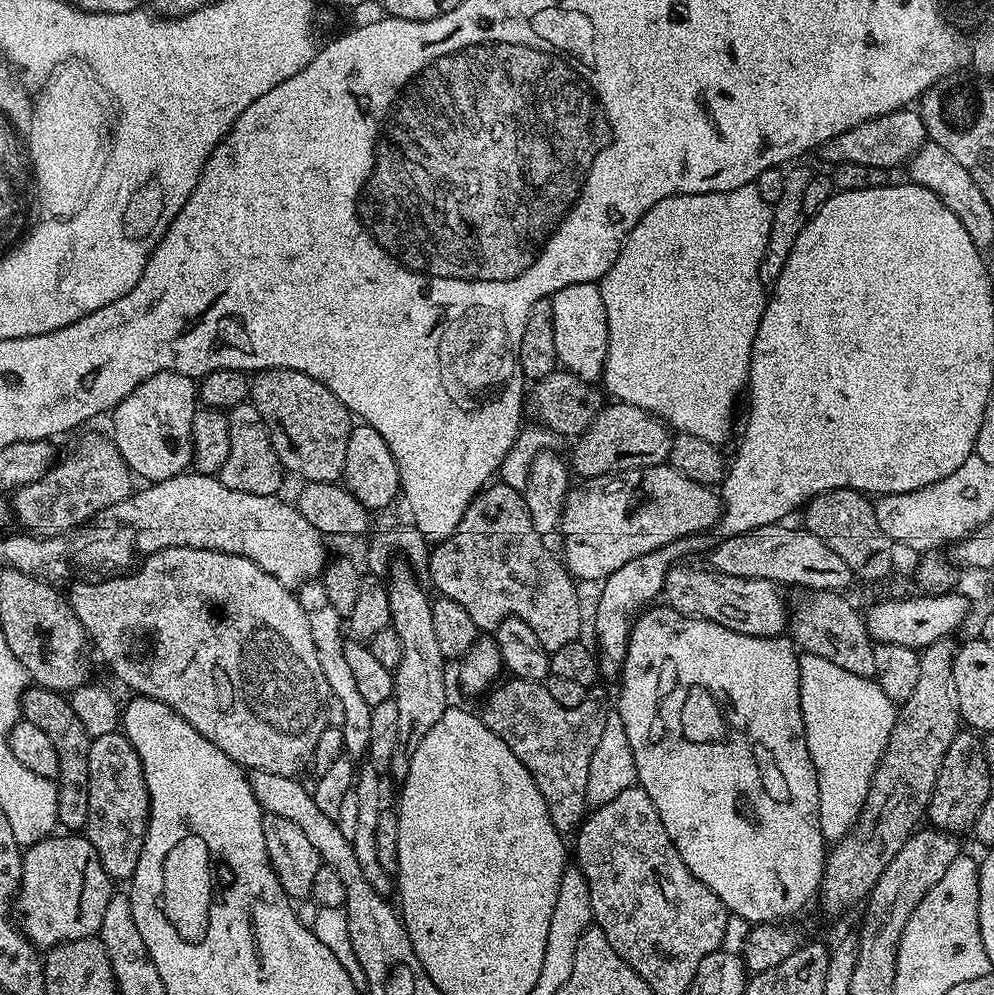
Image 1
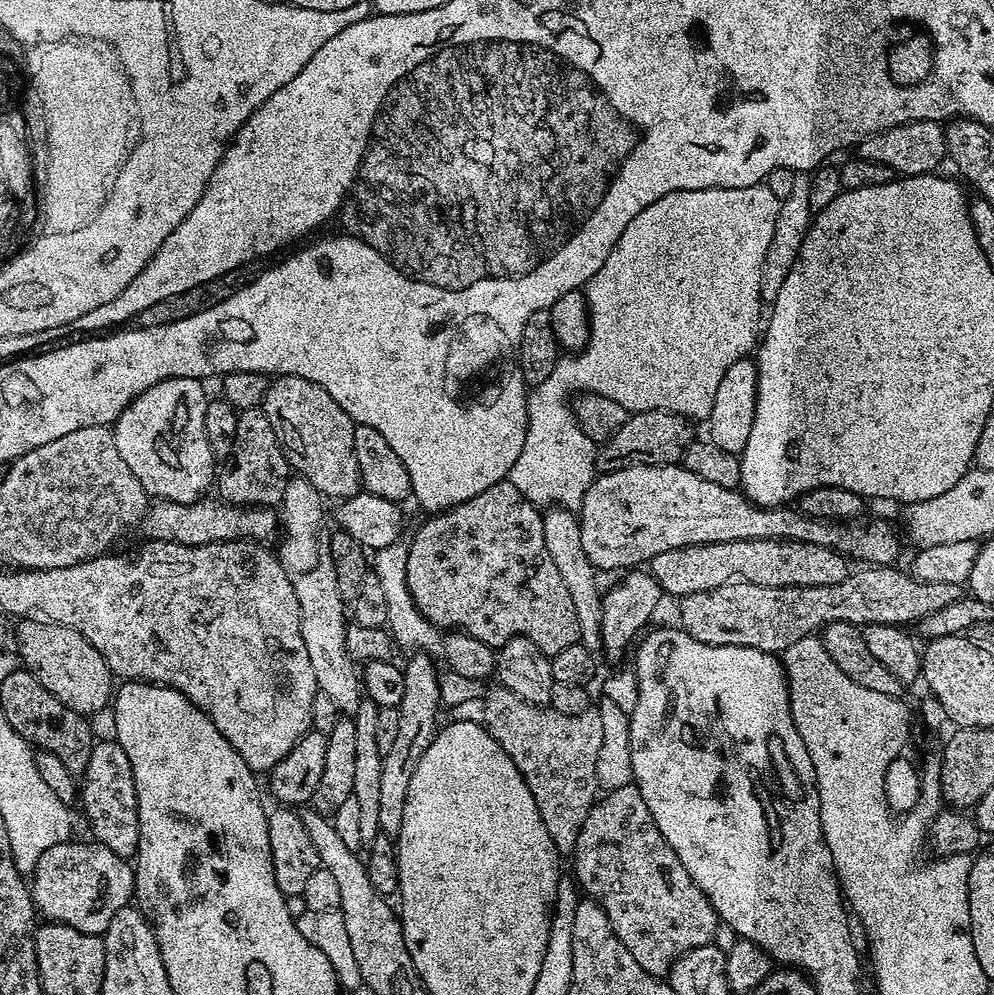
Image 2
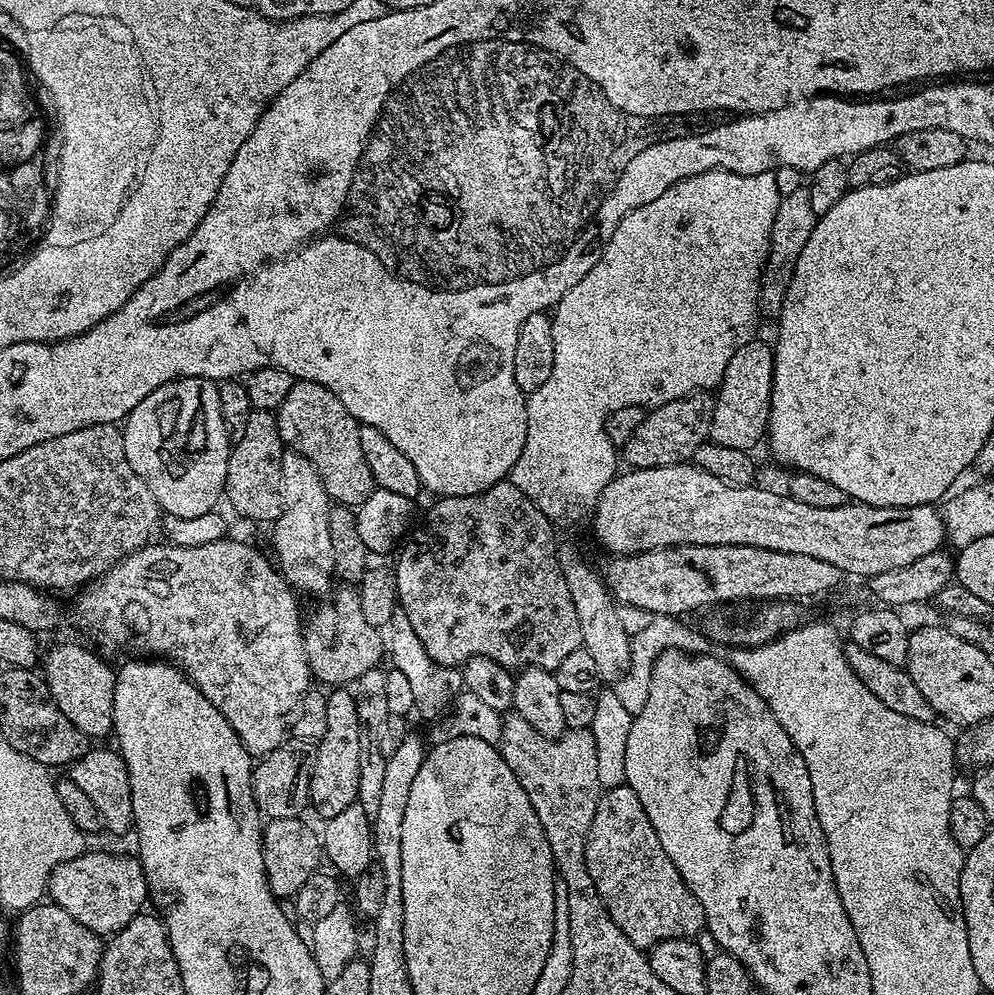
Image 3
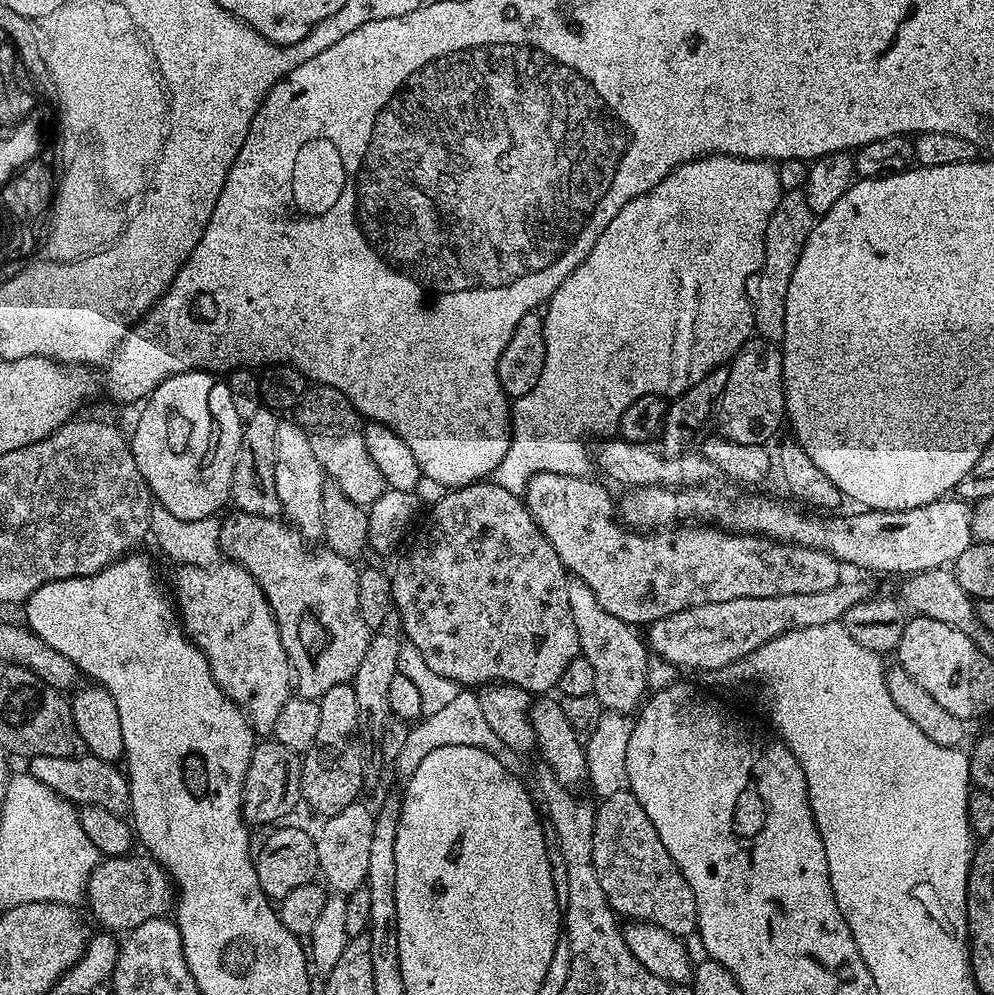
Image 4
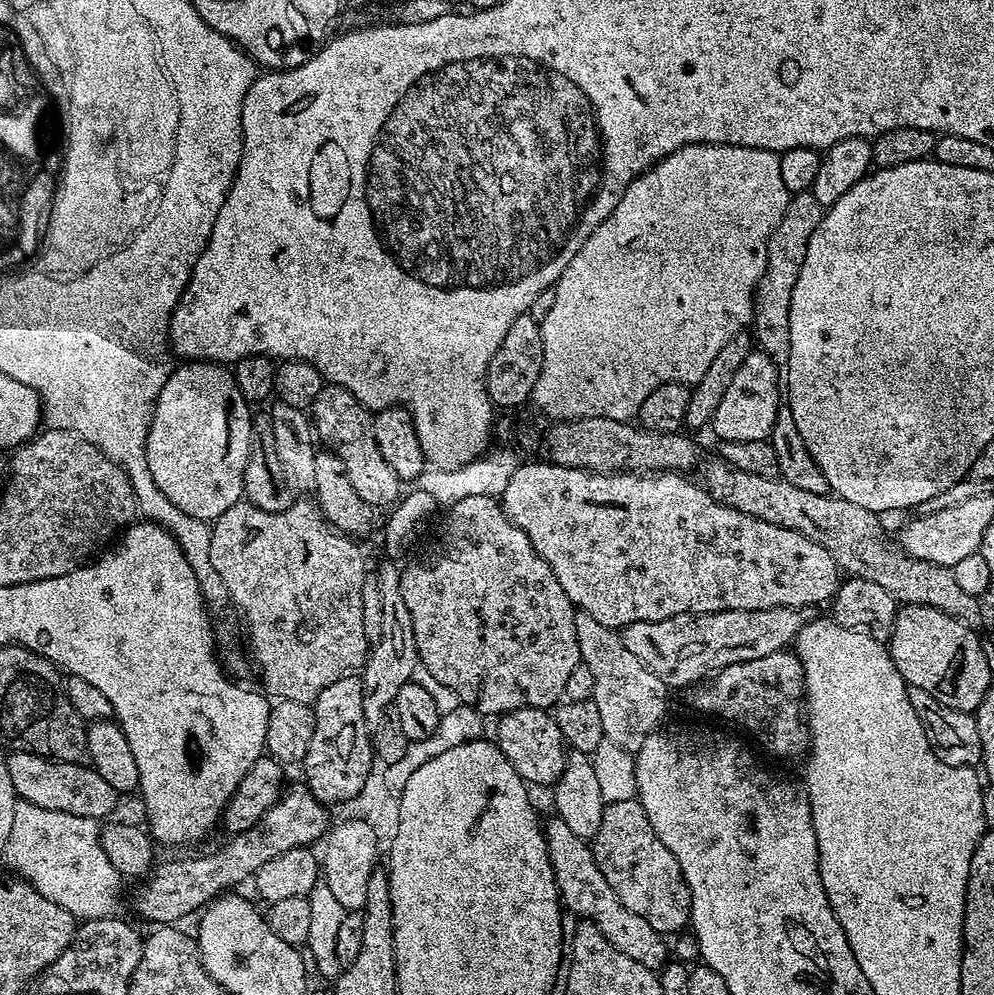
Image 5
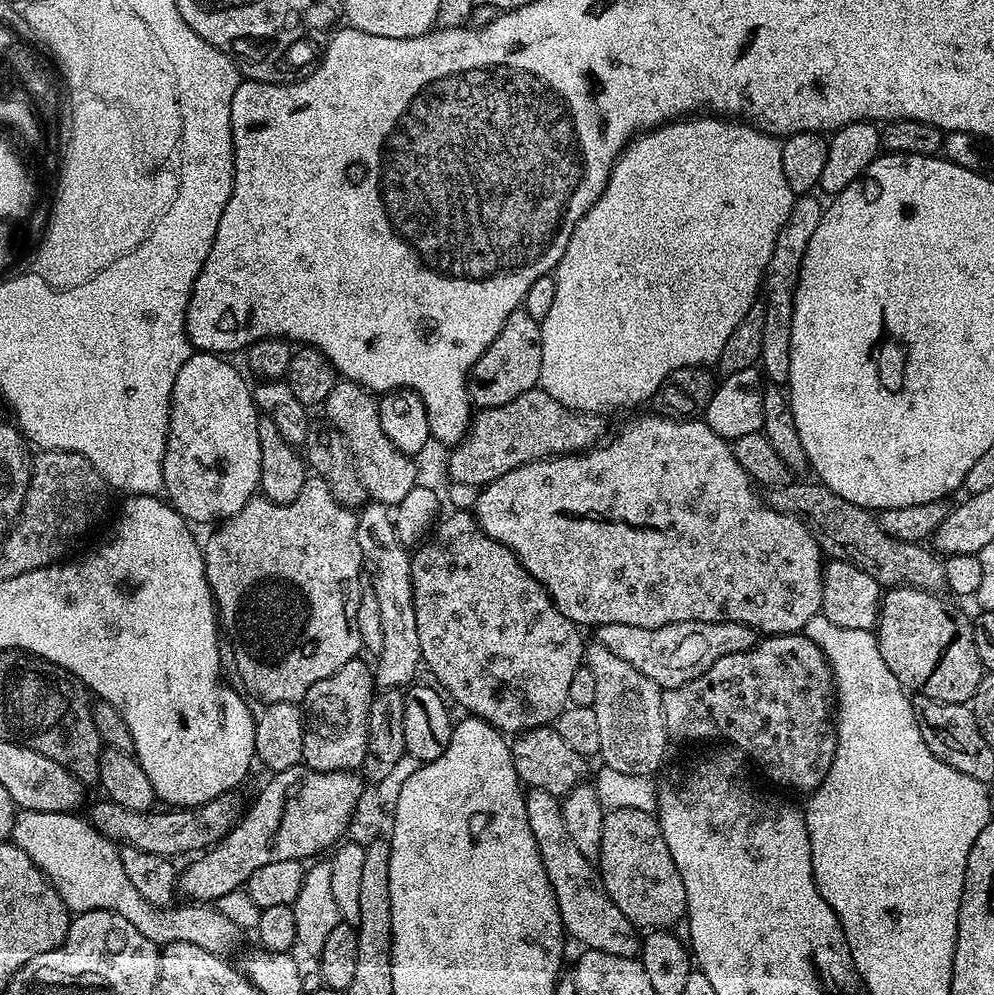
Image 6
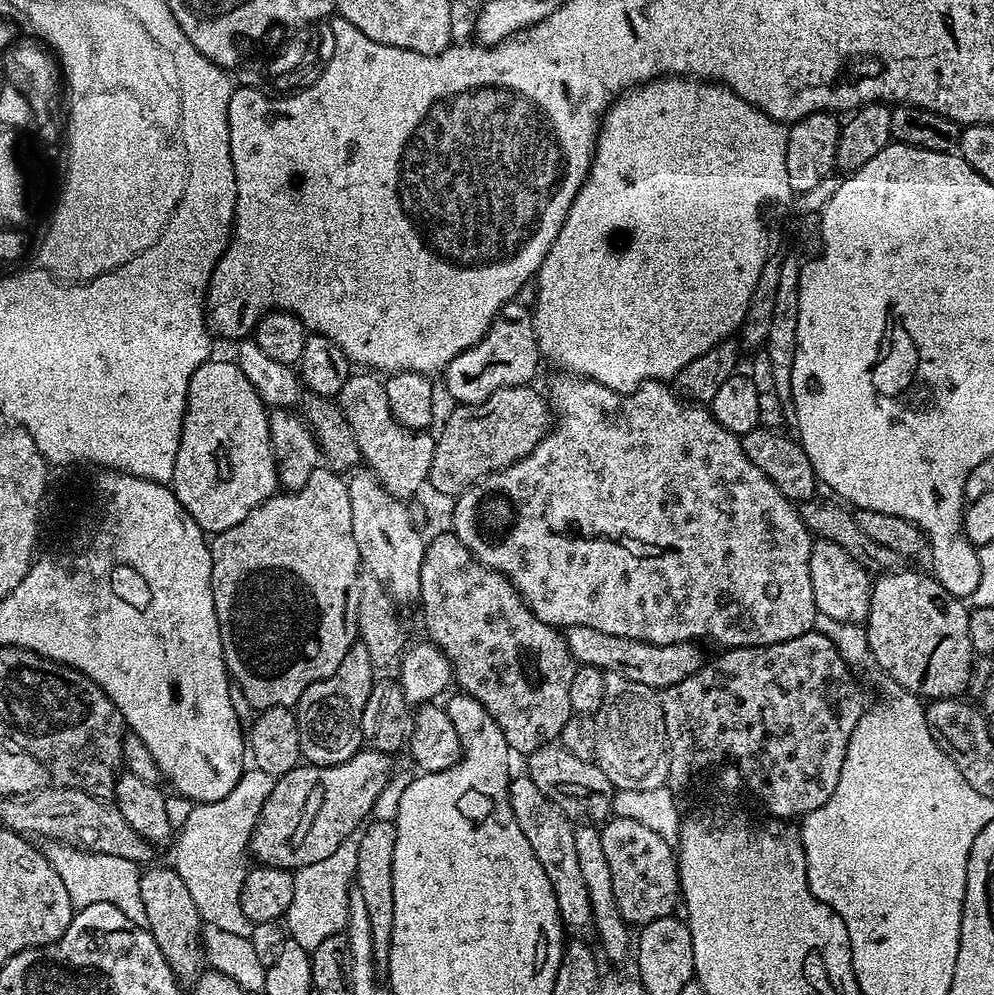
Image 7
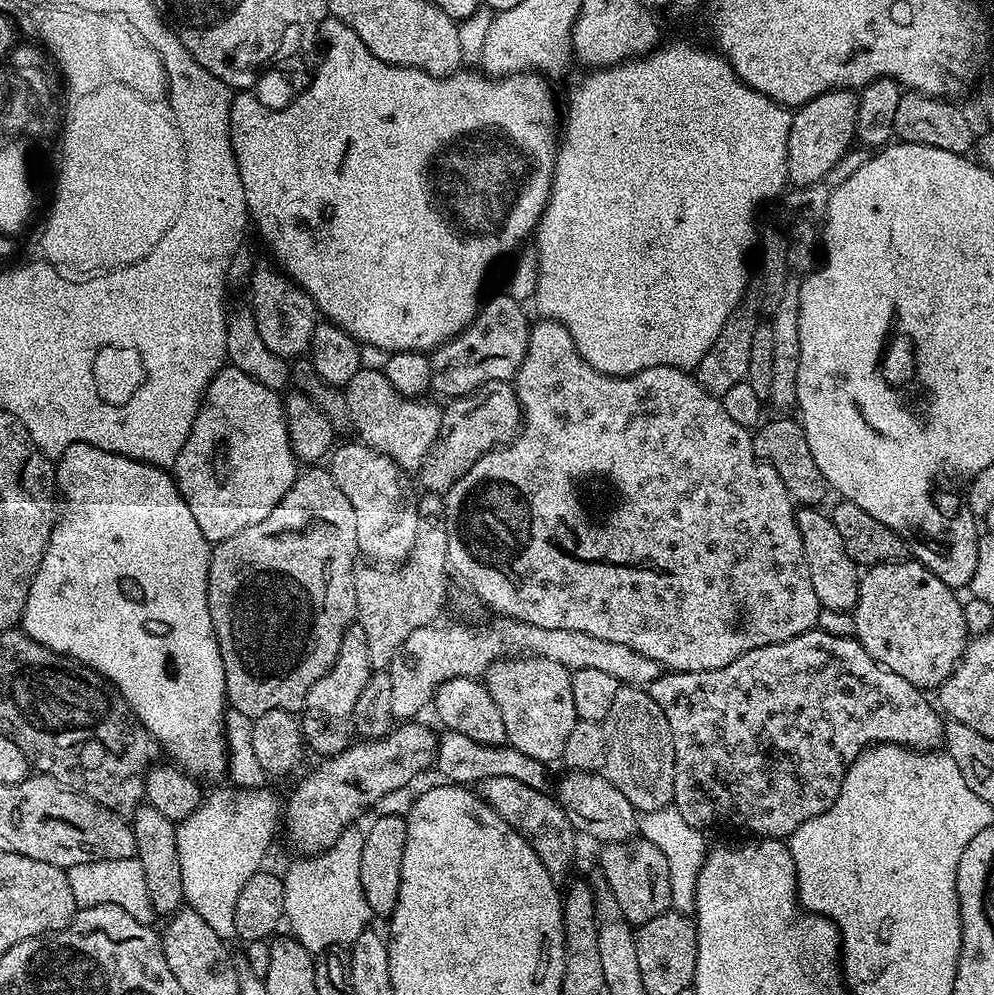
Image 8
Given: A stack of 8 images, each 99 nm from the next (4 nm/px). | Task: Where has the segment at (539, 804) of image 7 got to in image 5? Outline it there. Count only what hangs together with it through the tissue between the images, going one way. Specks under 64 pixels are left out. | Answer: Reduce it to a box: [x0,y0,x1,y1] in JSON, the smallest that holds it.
[542,816,670,970]

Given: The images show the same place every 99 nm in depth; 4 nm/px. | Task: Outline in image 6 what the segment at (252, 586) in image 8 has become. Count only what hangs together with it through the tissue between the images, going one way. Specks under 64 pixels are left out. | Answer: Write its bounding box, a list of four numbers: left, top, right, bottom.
[203,474,362,705]

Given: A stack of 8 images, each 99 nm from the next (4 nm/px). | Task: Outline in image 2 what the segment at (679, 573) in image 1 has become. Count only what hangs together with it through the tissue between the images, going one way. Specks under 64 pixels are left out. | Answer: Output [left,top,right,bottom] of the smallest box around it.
[678,566,966,654]

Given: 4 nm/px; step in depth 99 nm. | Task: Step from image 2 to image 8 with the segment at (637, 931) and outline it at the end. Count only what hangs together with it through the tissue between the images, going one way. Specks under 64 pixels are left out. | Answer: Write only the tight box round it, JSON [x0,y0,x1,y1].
[599,838,672,926]

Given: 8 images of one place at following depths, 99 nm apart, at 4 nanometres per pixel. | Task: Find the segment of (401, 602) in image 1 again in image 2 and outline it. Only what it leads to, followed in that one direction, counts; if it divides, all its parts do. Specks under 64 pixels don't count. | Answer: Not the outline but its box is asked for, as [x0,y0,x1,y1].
[378,654,440,838]

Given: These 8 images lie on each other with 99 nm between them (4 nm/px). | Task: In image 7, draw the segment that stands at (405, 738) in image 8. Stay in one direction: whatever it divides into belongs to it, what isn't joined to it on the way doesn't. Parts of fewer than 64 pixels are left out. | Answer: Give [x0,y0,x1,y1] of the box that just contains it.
[251,750,393,870]

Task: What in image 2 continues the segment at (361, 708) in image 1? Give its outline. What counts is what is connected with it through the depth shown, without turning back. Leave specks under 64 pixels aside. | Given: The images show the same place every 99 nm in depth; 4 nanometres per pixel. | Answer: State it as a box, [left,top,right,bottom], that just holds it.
[278,475,362,714]

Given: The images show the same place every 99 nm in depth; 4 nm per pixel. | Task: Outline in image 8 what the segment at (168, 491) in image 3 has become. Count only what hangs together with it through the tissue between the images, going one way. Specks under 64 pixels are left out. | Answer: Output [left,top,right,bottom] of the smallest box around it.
[174,366,298,542]

